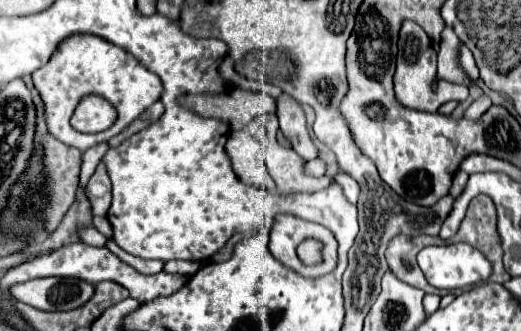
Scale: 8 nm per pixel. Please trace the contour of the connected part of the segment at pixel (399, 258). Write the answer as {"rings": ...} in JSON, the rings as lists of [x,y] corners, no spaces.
{"rings":[[[395,237],[387,249],[387,263],[389,269],[405,283],[423,289],[425,293],[435,293],[435,289],[425,281],[423,271],[415,263],[417,253],[427,245],[441,245],[441,237]]]}

